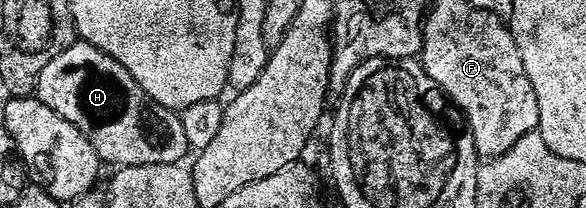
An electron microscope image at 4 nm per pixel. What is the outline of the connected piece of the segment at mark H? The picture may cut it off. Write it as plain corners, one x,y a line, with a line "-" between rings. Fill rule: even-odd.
77,39
70,47
66,47
46,67
42,67
42,75
38,75
34,95
50,111
58,111
62,119
70,119
86,139
90,139
90,147
100,156
101,162
112,164
112,167
121,165
145,165
146,163
170,163
171,165
183,162
184,156
190,153
186,143
186,131
182,131
180,114
175,109
162,107
157,101
143,96
130,71
118,63
106,51
91,45
89,41

